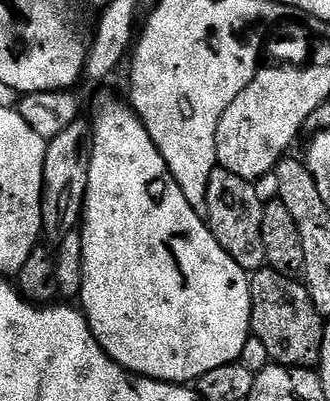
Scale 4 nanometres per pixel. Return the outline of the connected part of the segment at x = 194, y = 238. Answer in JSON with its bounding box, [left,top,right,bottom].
[80,103,252,385]

